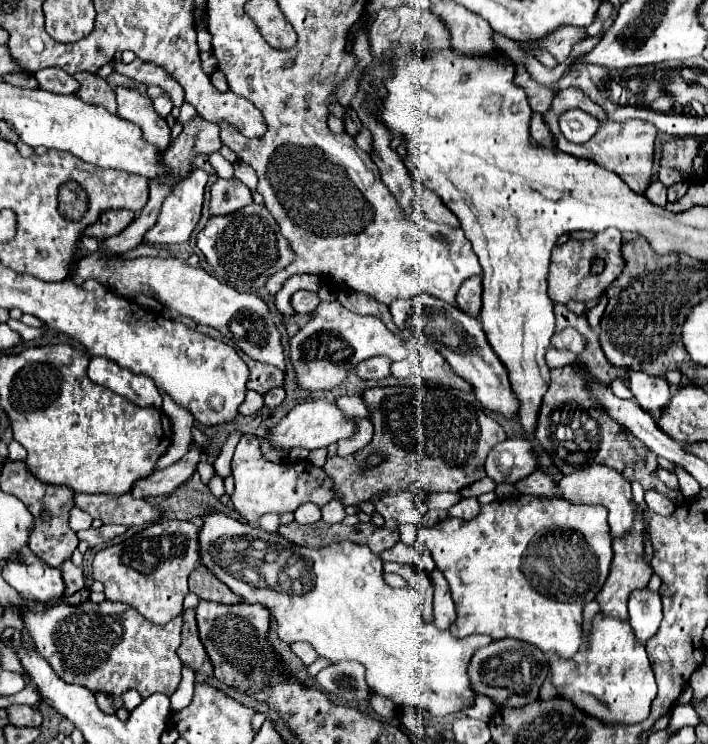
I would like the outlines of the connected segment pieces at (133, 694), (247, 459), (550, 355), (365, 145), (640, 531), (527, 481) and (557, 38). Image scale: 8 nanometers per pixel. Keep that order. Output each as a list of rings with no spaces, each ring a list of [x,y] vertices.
[[[128,690],[128,692],[122,694],[122,700],[124,700],[124,708],[126,708],[128,712],[132,712],[132,710],[142,702],[142,696],[140,696],[136,690]]]
[[[244,434],[236,446],[236,454],[232,460],[232,476],[234,476],[234,492],[230,496],[234,508],[246,518],[248,524],[254,524],[260,516],[274,512],[294,512],[298,506],[306,502],[314,502],[324,506],[334,498],[332,480],[324,474],[322,468],[316,468],[308,462],[292,464],[292,462],[270,462],[262,456],[260,446],[254,440],[254,434]]]
[[[550,348],[546,352],[546,364],[550,368],[558,368],[558,366],[566,366],[568,364],[568,358],[578,358],[576,354],[572,352],[566,352],[566,350],[556,350],[556,348]]]
[[[362,128],[362,132],[354,140],[356,140],[356,146],[360,150],[366,150],[368,154],[372,154],[372,134],[368,128]]]
[[[638,512],[636,514],[636,526],[632,526],[632,534],[628,534],[628,538],[616,538],[614,540],[614,560],[610,564],[610,574],[608,574],[608,580],[602,586],[602,590],[596,594],[596,602],[600,604],[602,616],[628,620],[628,598],[630,598],[630,594],[634,590],[644,590],[648,586],[652,570],[644,562],[642,542],[644,542],[644,524],[642,524],[642,516]]]
[[[540,470],[532,472],[528,478],[518,480],[514,486],[518,488],[518,492],[530,494],[530,496],[548,496],[548,498],[552,498],[552,496],[560,494],[554,480],[548,474],[540,472]]]
[[[562,26],[558,28],[554,34],[550,34],[544,40],[534,42],[540,48],[546,48],[550,54],[556,56],[558,62],[568,62],[568,56],[572,52],[572,48],[576,44],[580,44],[582,40],[586,40],[586,30],[578,28],[578,26]]]

